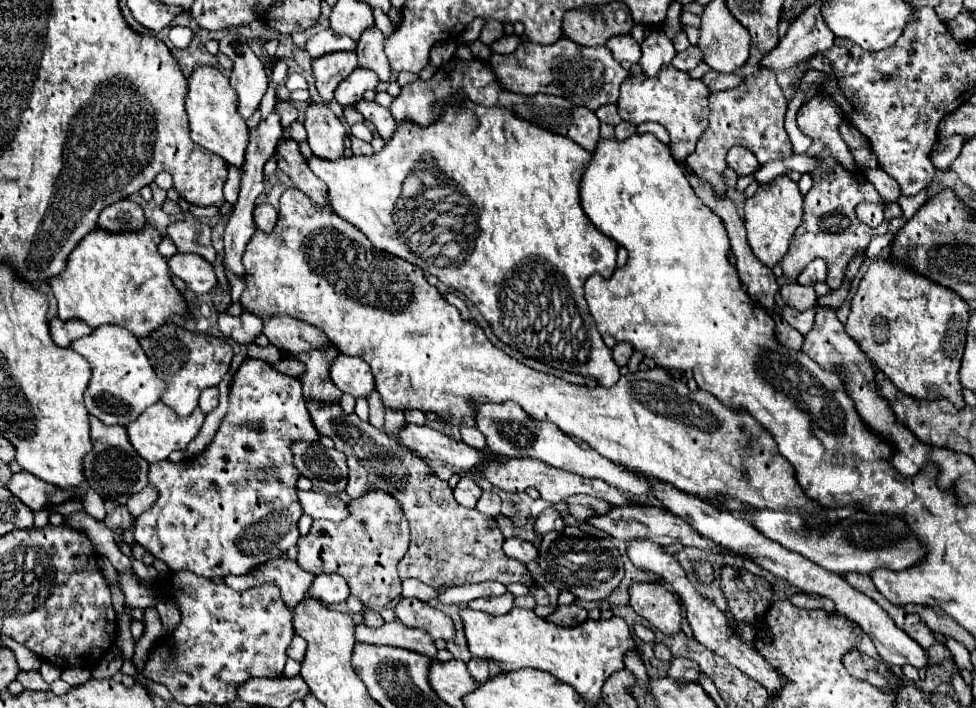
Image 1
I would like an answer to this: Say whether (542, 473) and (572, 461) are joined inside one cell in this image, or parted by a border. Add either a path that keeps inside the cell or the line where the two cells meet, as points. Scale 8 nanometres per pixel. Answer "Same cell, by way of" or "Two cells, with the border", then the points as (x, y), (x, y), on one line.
Two cells, with the border (508, 458), (538, 459), (557, 469), (566, 469), (585, 477), (602, 479), (609, 483), (609, 485), (617, 487), (617, 489), (633, 496)

